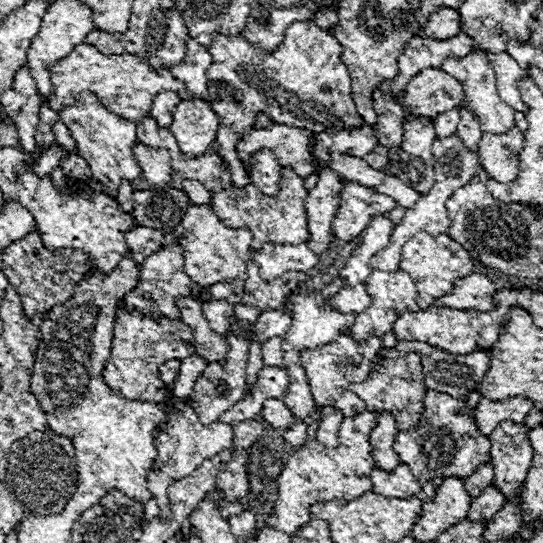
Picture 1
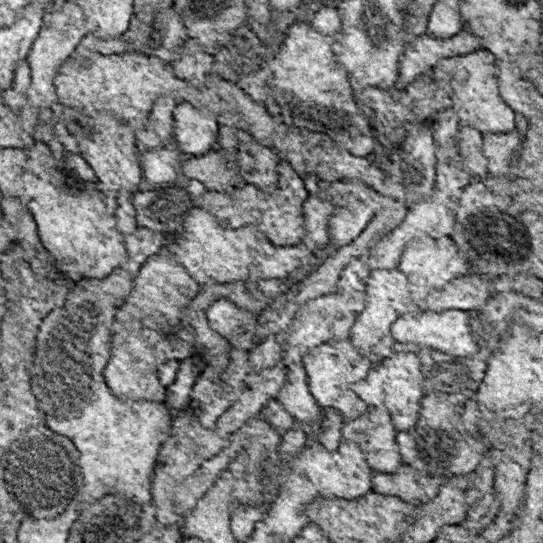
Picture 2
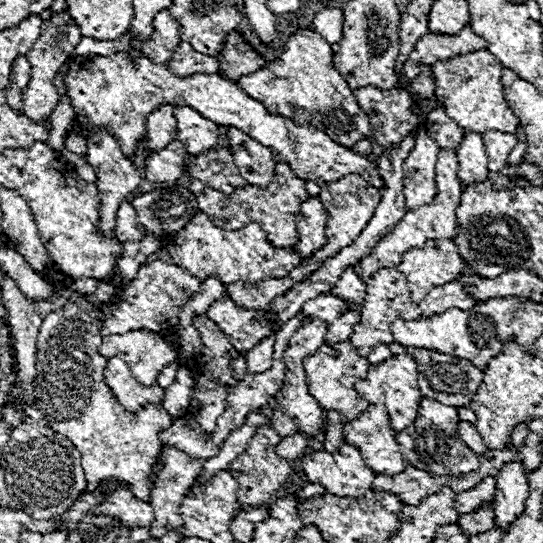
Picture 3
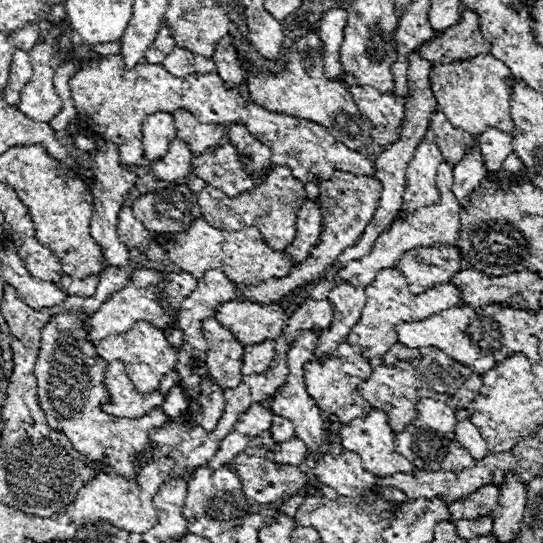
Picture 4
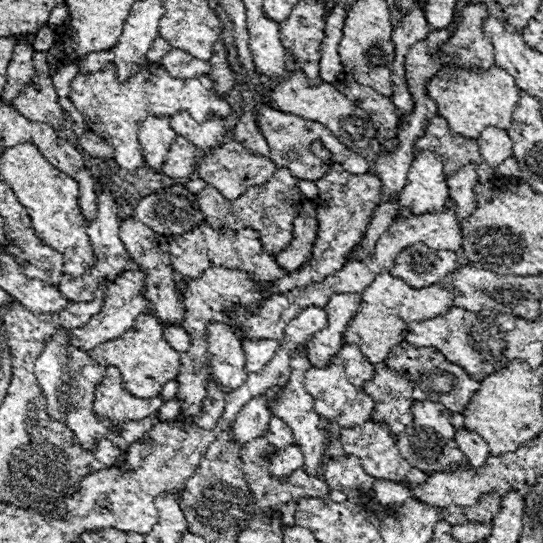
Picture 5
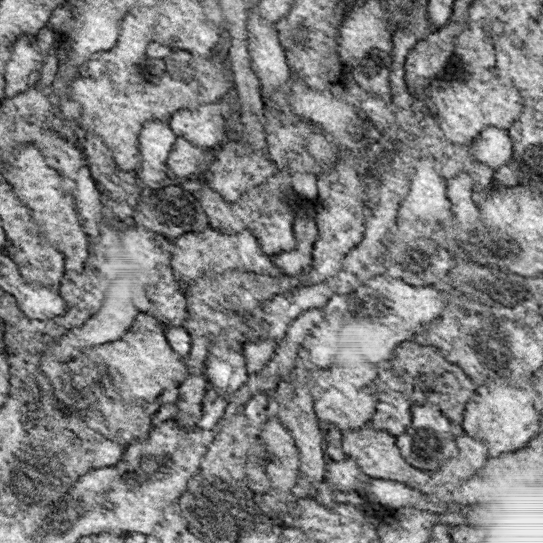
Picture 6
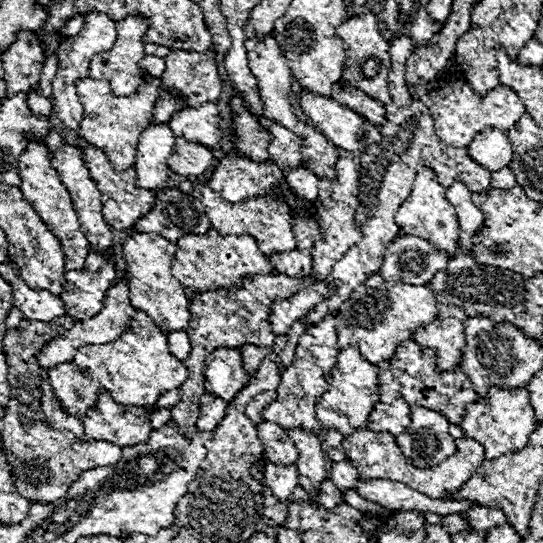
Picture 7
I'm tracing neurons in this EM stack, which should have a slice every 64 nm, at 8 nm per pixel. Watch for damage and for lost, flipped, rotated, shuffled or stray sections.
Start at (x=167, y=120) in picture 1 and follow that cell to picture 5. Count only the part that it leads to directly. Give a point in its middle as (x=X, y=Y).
(x=156, y=136)

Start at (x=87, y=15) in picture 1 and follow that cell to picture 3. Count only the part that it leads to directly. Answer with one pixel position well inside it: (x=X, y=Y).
(x=59, y=37)

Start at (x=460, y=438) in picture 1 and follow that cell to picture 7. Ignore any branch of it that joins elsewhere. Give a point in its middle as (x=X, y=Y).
(x=427, y=443)

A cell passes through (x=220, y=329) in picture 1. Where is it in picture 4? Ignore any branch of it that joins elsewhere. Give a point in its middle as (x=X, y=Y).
(x=250, y=323)

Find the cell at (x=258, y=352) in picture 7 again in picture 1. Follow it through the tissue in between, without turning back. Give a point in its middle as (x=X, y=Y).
(x=272, y=353)

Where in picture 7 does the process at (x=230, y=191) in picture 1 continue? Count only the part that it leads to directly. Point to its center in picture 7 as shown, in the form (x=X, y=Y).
(x=269, y=218)

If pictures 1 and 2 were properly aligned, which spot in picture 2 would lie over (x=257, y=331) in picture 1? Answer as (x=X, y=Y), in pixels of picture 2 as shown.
(x=257, y=331)

